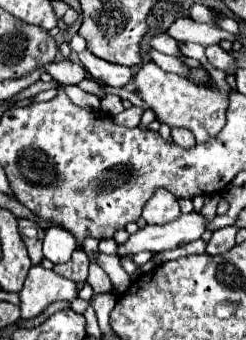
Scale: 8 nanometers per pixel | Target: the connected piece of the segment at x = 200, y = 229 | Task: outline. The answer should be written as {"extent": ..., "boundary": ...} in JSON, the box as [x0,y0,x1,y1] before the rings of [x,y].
{"extent":[117,211,211,257],"boundary":[[[191,211],[165,225],[147,225],[139,229],[135,235],[131,235],[125,245],[119,245],[117,255],[121,257],[127,253],[139,253],[145,249],[153,253],[161,253],[167,249],[181,247],[185,243],[201,239],[209,223],[211,219],[205,219],[199,211]]]}

